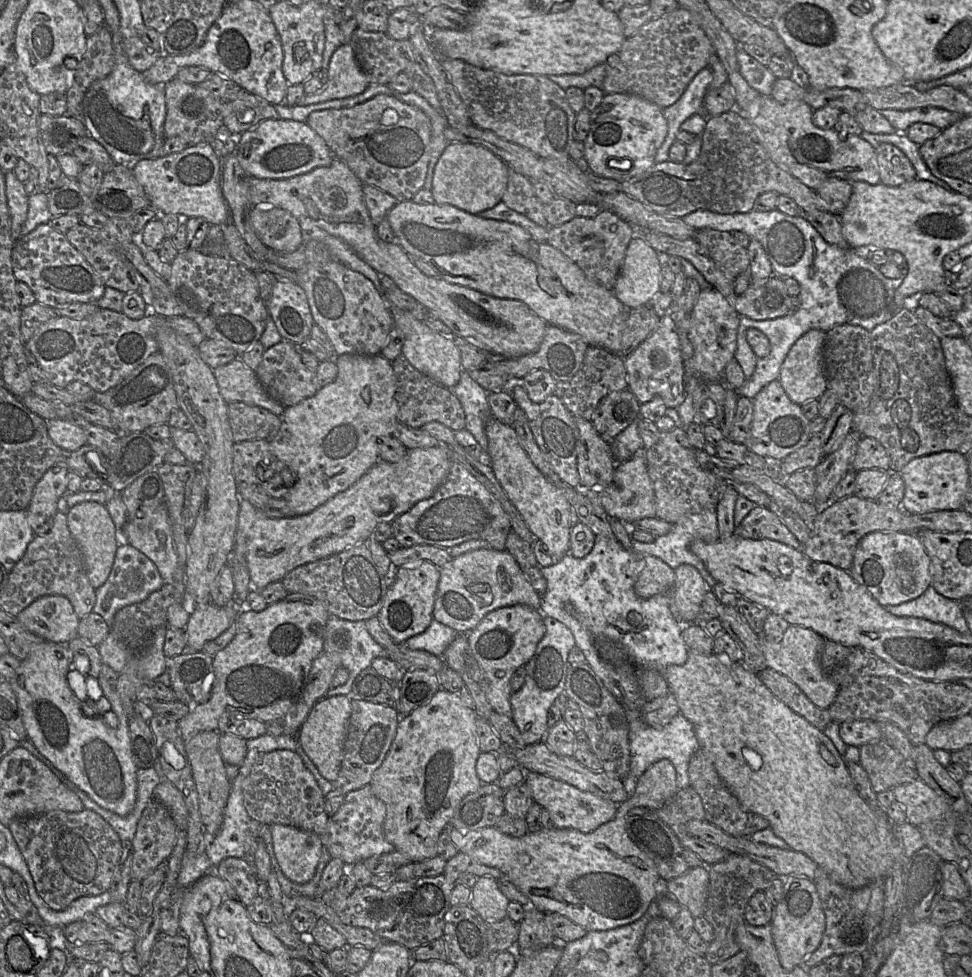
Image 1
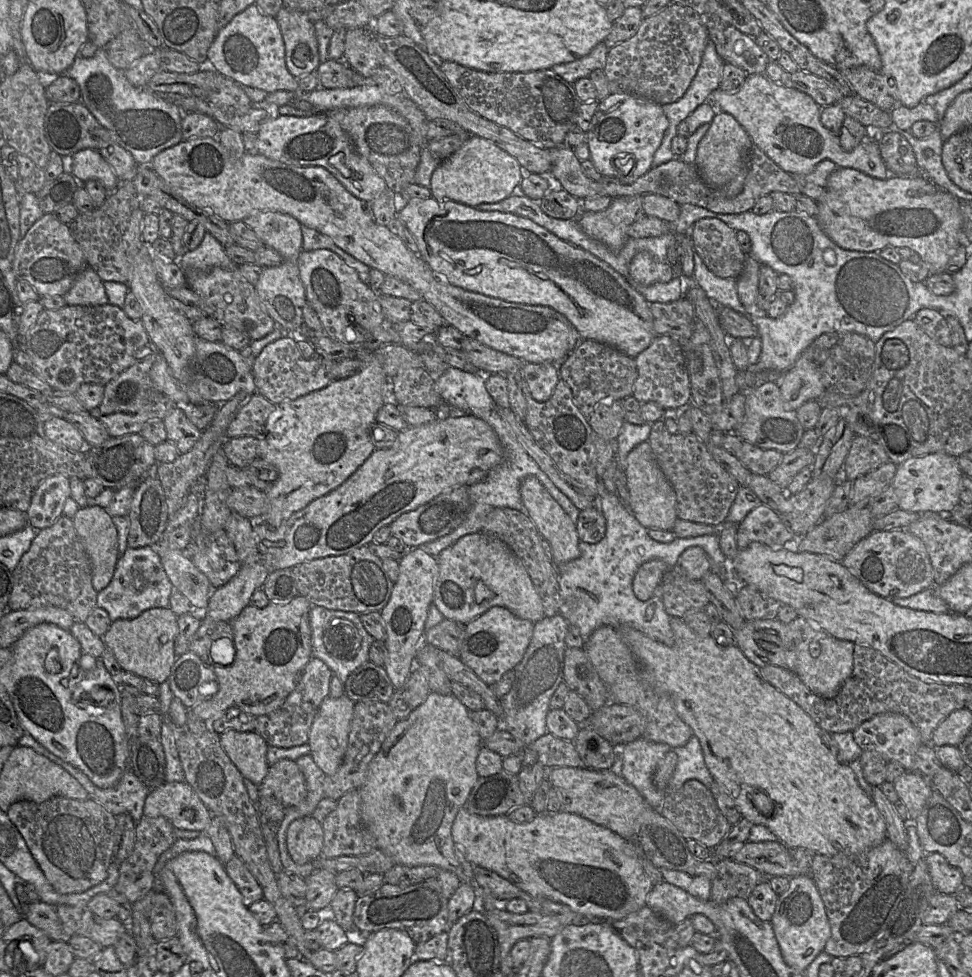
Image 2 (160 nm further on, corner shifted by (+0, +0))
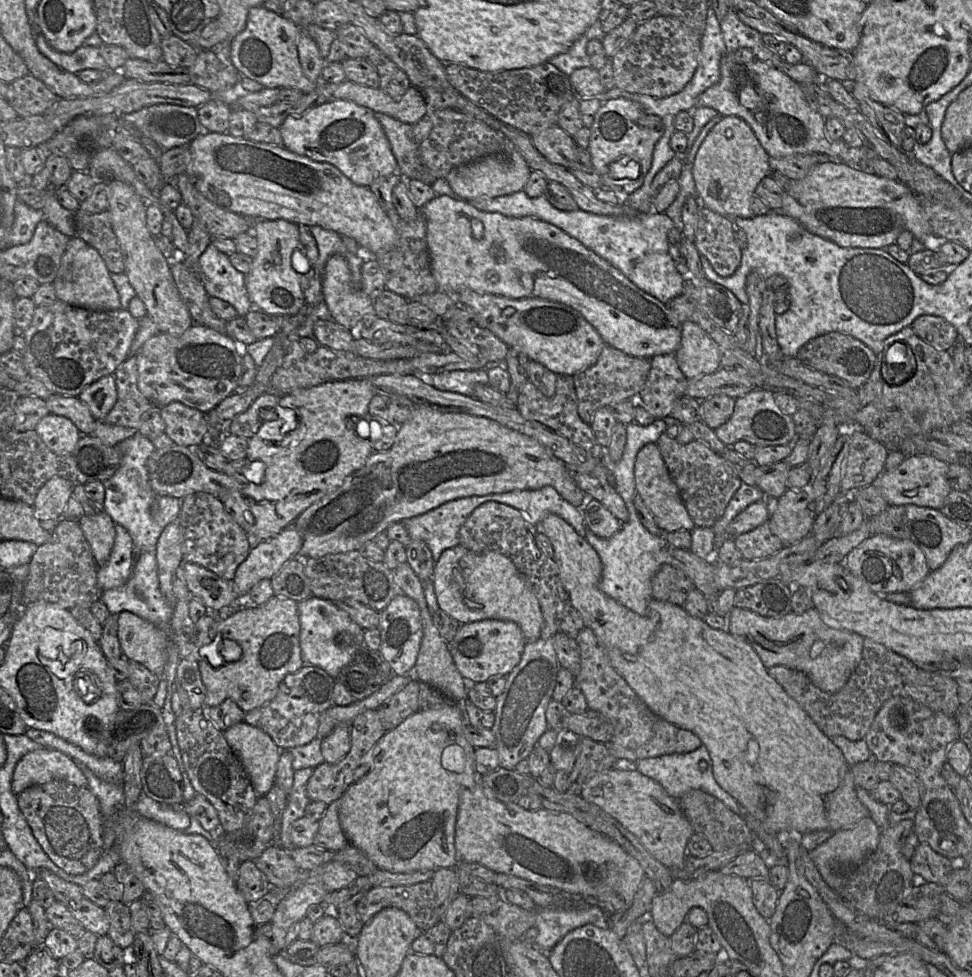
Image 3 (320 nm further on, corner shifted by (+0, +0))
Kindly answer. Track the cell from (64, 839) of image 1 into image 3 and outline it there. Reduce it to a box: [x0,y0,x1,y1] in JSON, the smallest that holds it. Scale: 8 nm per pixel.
[17,780,104,875]

